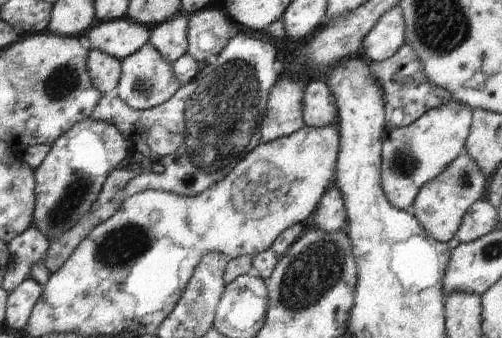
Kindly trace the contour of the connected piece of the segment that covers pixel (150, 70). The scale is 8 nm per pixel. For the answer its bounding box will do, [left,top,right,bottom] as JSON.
[116,42,181,111]

